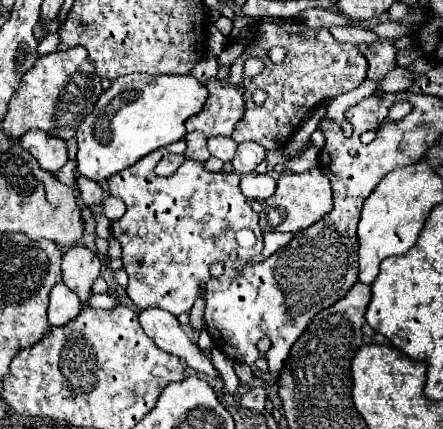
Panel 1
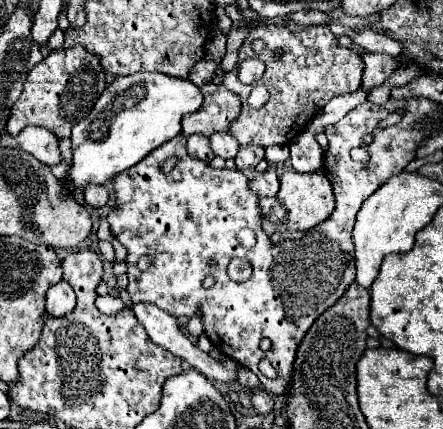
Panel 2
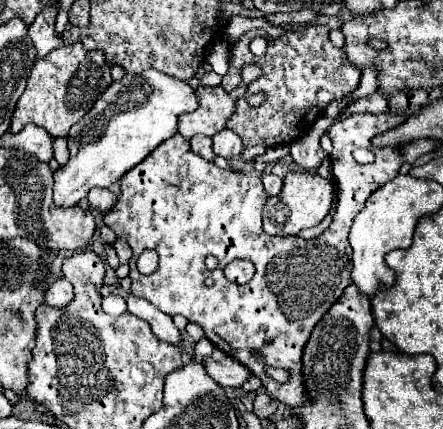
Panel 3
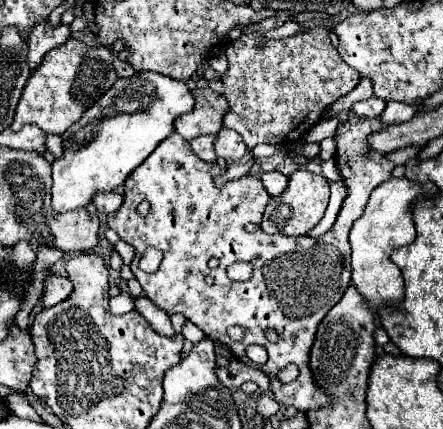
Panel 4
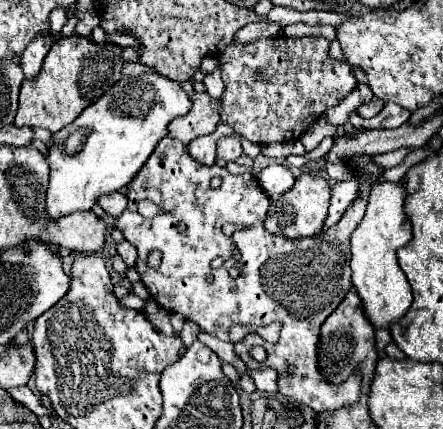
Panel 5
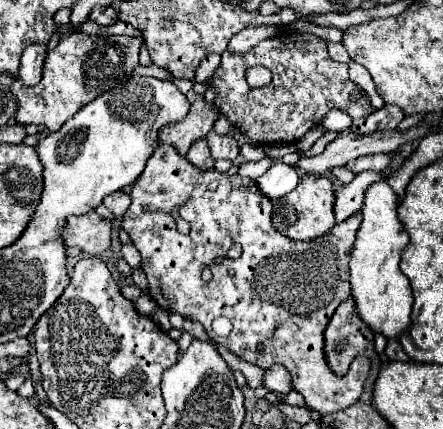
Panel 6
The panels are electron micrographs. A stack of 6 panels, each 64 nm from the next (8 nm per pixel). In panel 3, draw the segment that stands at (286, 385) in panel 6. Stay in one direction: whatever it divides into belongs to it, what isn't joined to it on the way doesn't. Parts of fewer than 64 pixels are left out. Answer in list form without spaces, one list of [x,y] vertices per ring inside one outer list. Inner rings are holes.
[[[228,356],[224,362],[214,362],[208,358],[204,360],[204,366],[206,372],[224,388],[240,388],[252,376],[252,372],[232,356]]]

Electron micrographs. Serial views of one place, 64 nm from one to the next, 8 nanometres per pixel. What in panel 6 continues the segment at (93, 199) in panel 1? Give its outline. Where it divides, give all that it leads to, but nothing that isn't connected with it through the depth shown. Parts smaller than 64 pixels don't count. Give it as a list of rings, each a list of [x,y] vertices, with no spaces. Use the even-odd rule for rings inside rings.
[[[114,192],[114,194],[108,194],[106,198],[104,198],[104,202],[102,202],[116,218],[122,218],[124,216],[124,212],[128,210],[128,206],[130,206],[130,196],[126,194],[126,192]]]

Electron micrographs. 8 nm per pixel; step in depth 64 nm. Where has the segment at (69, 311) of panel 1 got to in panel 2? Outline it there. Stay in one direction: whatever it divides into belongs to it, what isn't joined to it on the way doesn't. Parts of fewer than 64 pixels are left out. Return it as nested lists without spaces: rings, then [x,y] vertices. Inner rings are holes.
[[[60,280],[56,286],[48,288],[46,294],[46,312],[52,316],[64,316],[72,312],[76,306],[76,296],[72,292],[72,286],[66,280]]]

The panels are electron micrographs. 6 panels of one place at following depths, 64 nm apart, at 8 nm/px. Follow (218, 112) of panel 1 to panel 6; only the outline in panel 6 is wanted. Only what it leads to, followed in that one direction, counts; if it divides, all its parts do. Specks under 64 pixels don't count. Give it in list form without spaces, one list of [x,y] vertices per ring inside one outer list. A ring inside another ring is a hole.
[[[190,90],[186,98],[190,102],[190,112],[180,122],[168,124],[160,130],[160,142],[174,146],[182,156],[188,152],[192,142],[204,138],[212,130],[212,124],[216,120],[216,110],[204,104],[202,94]]]

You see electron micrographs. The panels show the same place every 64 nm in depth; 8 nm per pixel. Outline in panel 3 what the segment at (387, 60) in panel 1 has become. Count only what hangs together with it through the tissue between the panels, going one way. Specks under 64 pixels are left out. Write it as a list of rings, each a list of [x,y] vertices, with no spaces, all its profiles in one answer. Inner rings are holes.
[[[362,72],[362,80],[360,80],[360,86],[350,94],[352,100],[358,100],[358,98],[364,98],[364,96],[370,96],[376,92],[376,74],[374,72]]]

